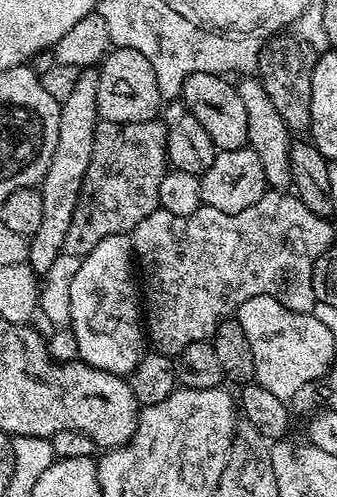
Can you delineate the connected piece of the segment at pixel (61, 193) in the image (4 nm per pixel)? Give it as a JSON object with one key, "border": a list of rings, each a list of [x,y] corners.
{"border":[[[83,68],[79,71],[77,85],[69,100],[59,104],[59,131],[57,132],[57,148],[53,148],[53,160],[45,172],[43,181],[37,189],[42,199],[42,221],[41,228],[29,238],[27,248],[27,262],[32,266],[36,275],[46,276],[53,262],[59,254],[63,253],[65,235],[69,233],[69,224],[73,224],[73,212],[77,208],[77,200],[81,196],[81,188],[85,184],[85,172],[89,172],[89,160],[93,160],[93,140],[100,124],[99,109],[97,108],[97,84],[99,83],[99,72],[95,68]]]}

